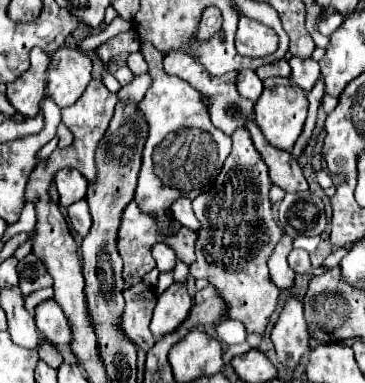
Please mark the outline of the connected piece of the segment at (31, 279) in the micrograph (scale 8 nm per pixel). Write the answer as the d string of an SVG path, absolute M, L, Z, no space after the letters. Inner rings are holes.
M27 255L25 259L21 259L17 271L19 271L19 281L21 281L19 287L23 295L29 295L41 287L51 287L51 277L45 271L45 265L35 255Z

